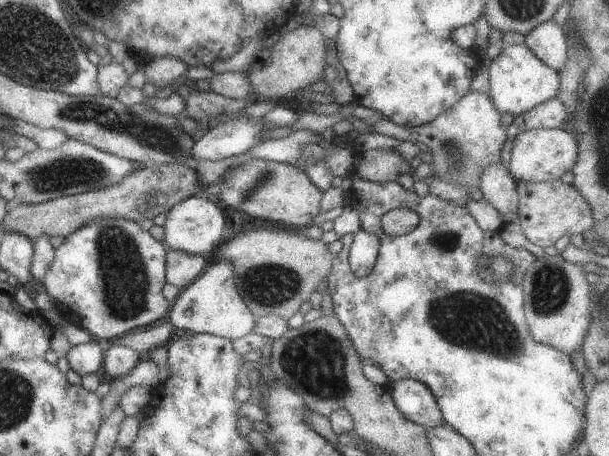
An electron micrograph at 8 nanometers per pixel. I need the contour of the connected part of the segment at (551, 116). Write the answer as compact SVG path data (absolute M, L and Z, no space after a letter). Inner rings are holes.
M552 97L522 114L522 123L526 130L560 129L566 120L567 113L562 103Z

